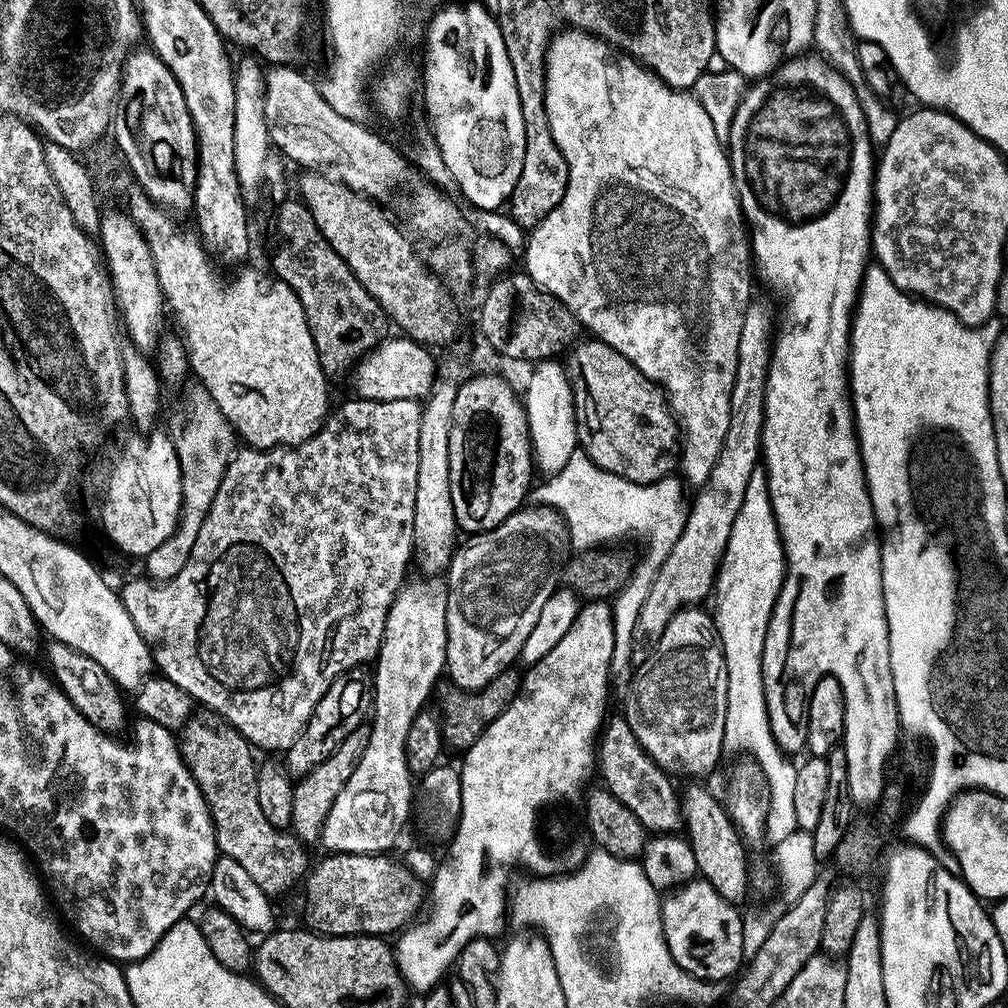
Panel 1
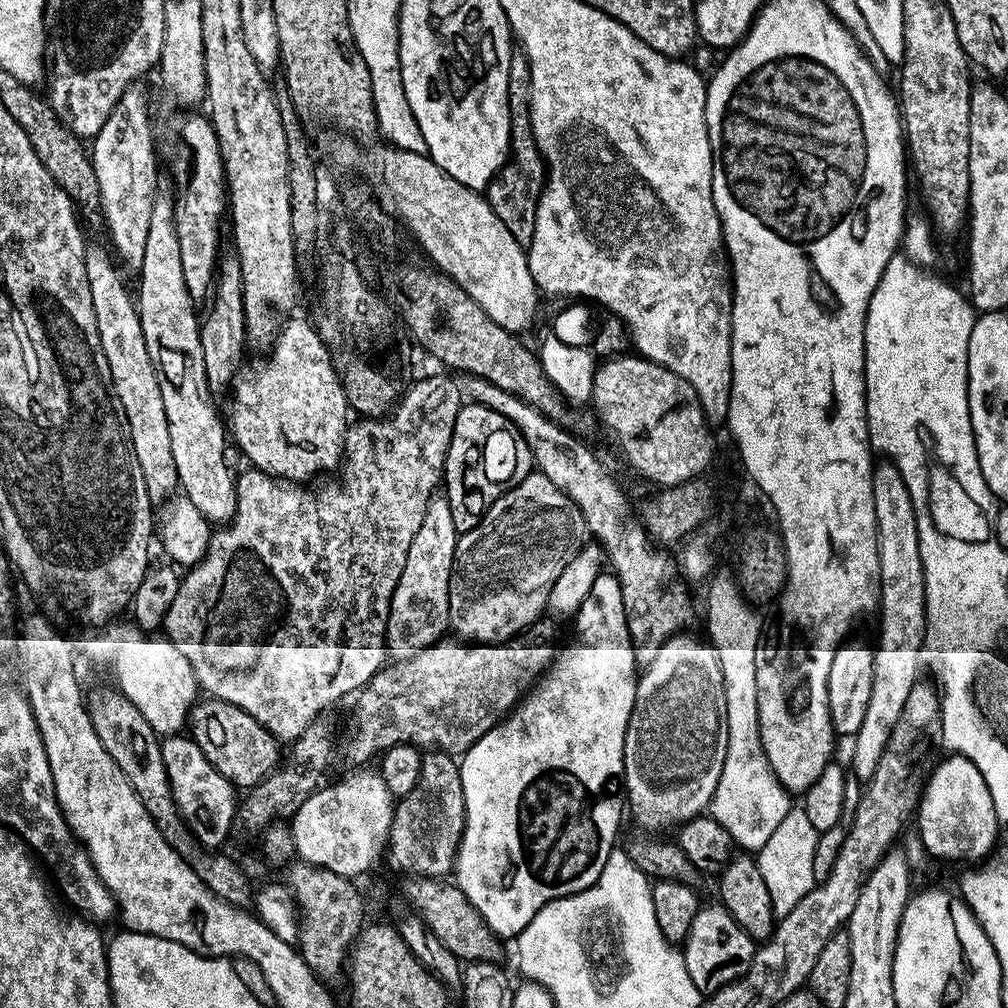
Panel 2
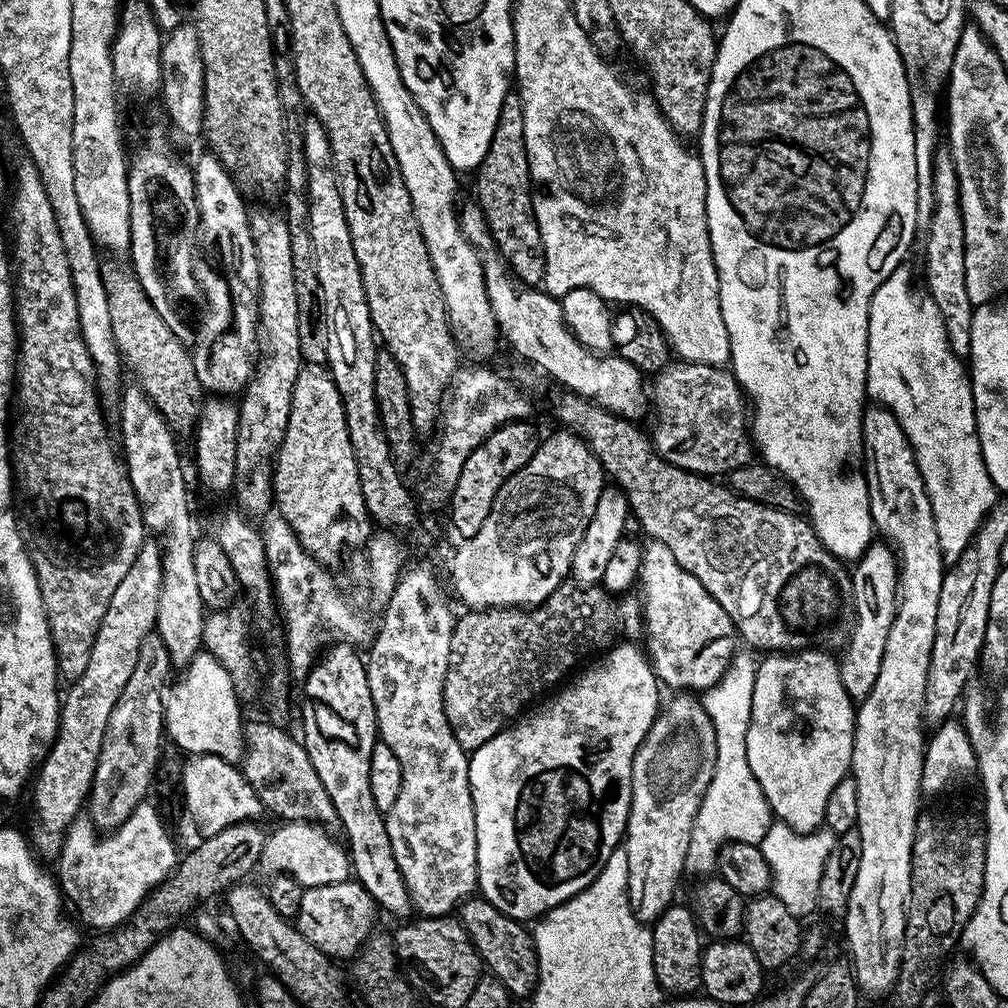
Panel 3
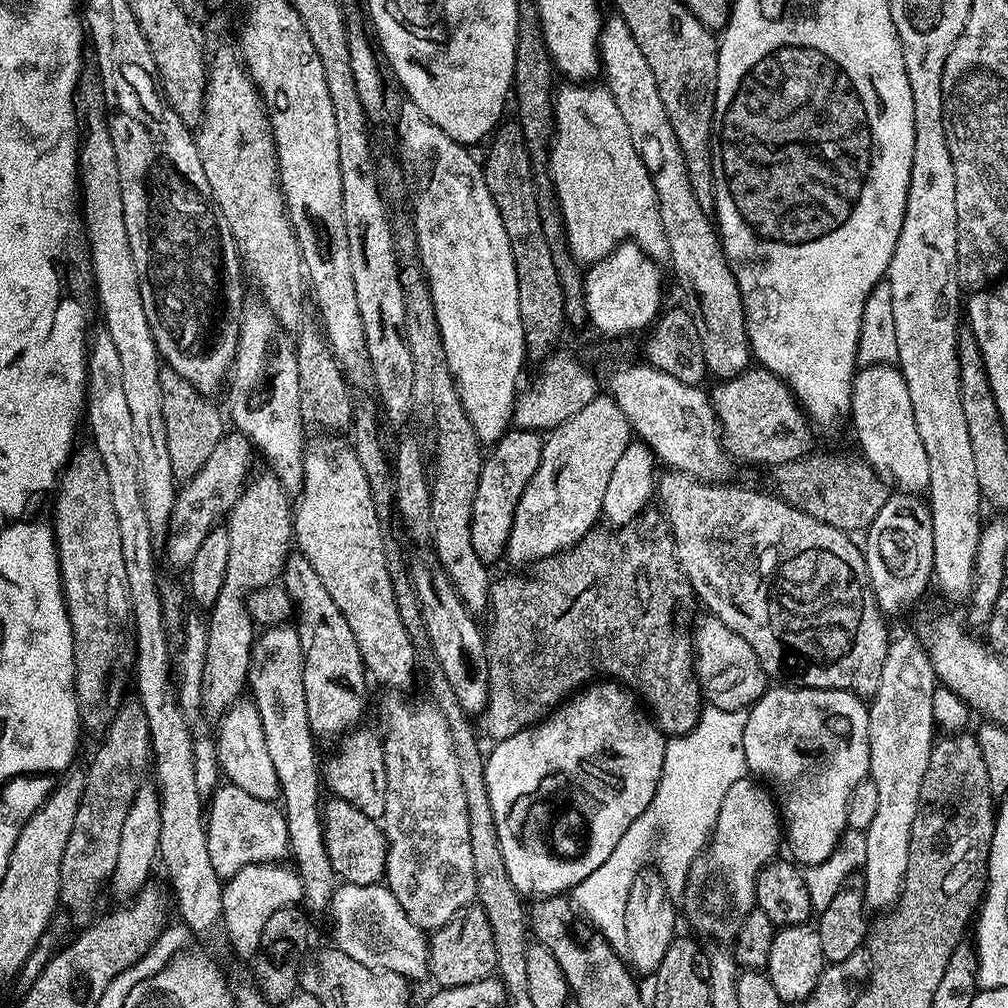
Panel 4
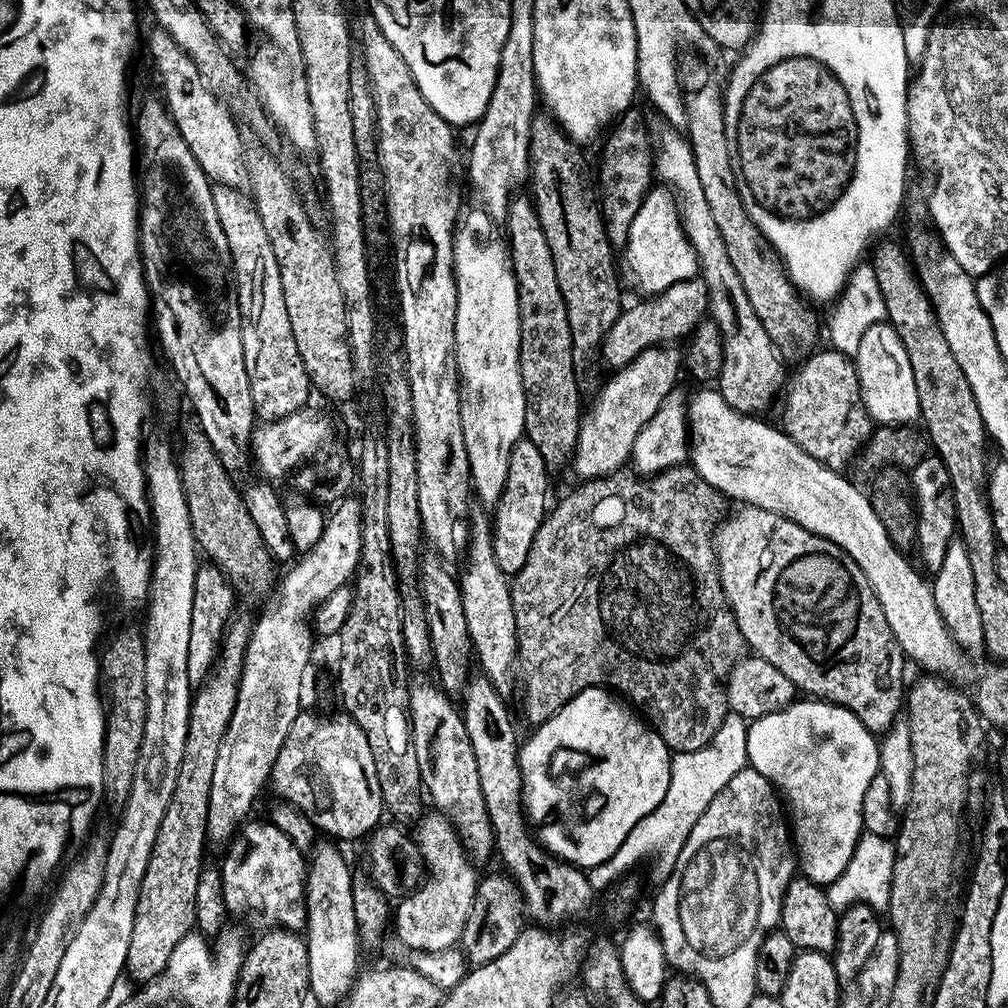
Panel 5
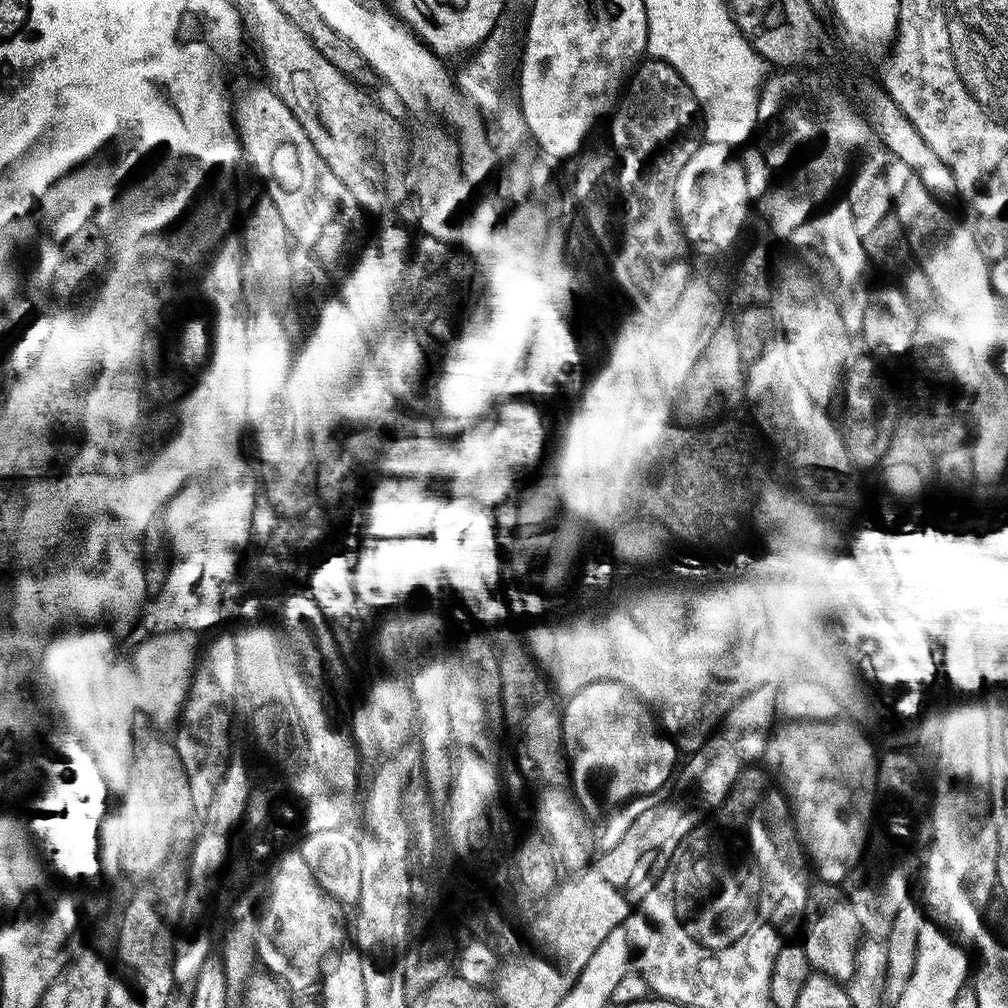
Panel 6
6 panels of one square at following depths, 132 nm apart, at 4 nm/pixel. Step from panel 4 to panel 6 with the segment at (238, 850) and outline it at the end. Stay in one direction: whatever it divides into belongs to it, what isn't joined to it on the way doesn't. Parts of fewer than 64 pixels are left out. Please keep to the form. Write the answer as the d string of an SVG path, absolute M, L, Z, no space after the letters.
M292 850L277 862L272 872L272 885L267 885L258 912L255 936L257 961L261 965L264 963L263 967L283 981L293 993L312 987L315 989L326 961L344 940L343 911L341 903L315 881L300 851Z

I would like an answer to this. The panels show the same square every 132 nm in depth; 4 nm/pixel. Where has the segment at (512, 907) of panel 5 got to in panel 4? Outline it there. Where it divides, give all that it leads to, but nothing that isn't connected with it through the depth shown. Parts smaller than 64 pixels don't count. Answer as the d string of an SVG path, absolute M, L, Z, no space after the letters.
M470 904L442 927L435 929L430 936L429 942L429 975L438 982L439 987L458 986L473 983L483 978L489 978L497 969L497 954L493 932L486 920L481 907Z

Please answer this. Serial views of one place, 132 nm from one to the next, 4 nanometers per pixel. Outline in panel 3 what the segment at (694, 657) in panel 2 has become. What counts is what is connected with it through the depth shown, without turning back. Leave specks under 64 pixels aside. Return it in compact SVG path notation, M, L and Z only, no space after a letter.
M676 694L657 712L642 746L634 754L632 767L632 801L628 825L624 827L622 847L629 866L629 904L634 915L645 926L651 925L677 899L676 887L680 875L685 875L686 854L690 850L690 830L698 814L698 806L706 794L706 786L714 774L716 765L716 735L710 714L706 714L703 703L692 694Z

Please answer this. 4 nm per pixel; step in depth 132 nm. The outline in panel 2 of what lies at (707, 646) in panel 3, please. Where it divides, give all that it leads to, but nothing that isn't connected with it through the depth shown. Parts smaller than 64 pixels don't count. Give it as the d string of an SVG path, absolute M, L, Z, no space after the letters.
M464 374L459 377L458 383L469 401L502 414L517 428L526 446L530 446L530 454L538 471L550 478L550 482L554 482L554 486L558 486L558 490L567 494L578 510L582 510L589 533L598 541L607 559L612 559L611 571L618 578L622 590L632 649L636 651L637 661L647 666L658 654L660 646L672 636L683 633L687 629L684 627L692 620L692 600L684 593L685 585L678 579L678 568L673 557L671 560L664 553L667 551L654 547L654 541L648 537L643 524L633 518L633 505L632 508L628 505L615 478L586 445L580 444L579 435L548 419L534 406L522 402L522 398L502 390L502 386L486 382L486 378Z

